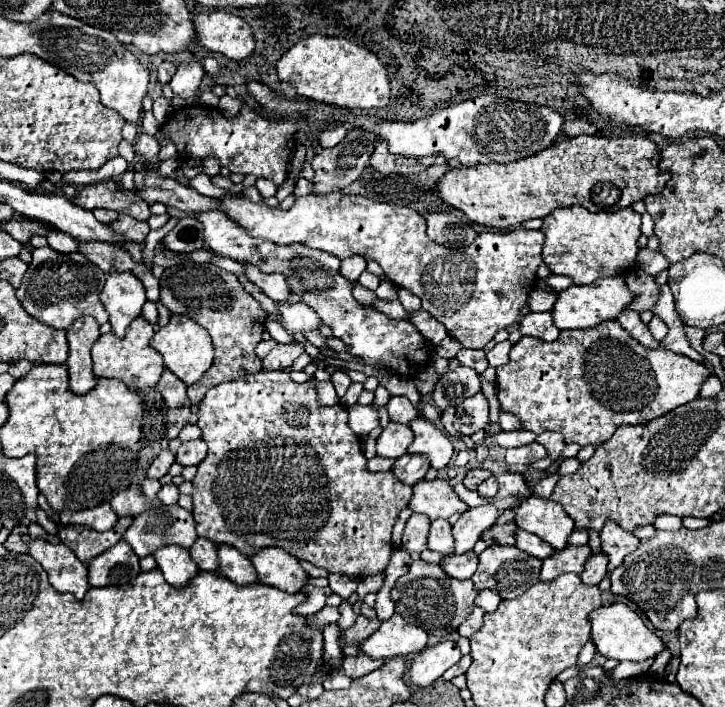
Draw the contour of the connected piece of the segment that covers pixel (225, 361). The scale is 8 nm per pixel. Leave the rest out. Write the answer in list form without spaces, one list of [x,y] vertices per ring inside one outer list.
[[[184,264],[168,268],[160,278],[160,302],[172,314],[188,316],[200,326],[204,326],[214,344],[214,364],[200,378],[200,382],[188,386],[188,398],[192,404],[200,404],[204,394],[216,384],[238,380],[246,374],[262,370],[262,362],[254,354],[254,350],[262,340],[268,316],[262,306],[254,300],[254,296],[244,290],[244,286],[236,280],[234,274],[220,270],[212,272],[210,264]]]

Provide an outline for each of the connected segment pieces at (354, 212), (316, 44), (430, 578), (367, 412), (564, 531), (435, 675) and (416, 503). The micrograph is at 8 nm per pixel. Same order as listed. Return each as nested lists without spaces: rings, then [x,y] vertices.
[[[338,190],[332,192],[330,196],[308,194],[296,198],[290,210],[272,208],[264,200],[254,204],[240,194],[226,194],[220,198],[220,204],[222,212],[232,222],[254,234],[254,238],[264,238],[276,244],[306,244],[310,248],[334,254],[340,260],[354,254],[366,260],[376,260],[382,266],[384,274],[396,286],[412,290],[422,300],[422,308],[430,312],[438,322],[442,322],[454,340],[458,340],[464,348],[472,350],[484,348],[498,330],[508,328],[516,322],[522,306],[530,296],[530,290],[534,288],[536,270],[542,262],[540,254],[542,254],[544,234],[540,234],[540,230],[526,230],[520,226],[514,228],[512,232],[480,232],[472,246],[460,250],[448,250],[444,246],[438,246],[426,236],[426,220],[416,210],[396,204],[374,202],[364,196],[346,196]]]
[[[316,34],[306,40],[300,40],[278,60],[276,70],[278,78],[290,84],[298,96],[336,104],[340,108],[384,108],[390,100],[386,68],[372,52],[344,38],[328,38]]]
[[[422,558],[412,562],[410,572],[396,580],[396,586],[392,588],[390,594],[392,602],[396,604],[396,612],[408,618],[406,622],[422,626],[428,634],[438,638],[456,632],[456,628],[470,616],[476,596],[478,590],[474,588],[472,580],[456,580],[442,570],[440,562],[432,564],[424,562]]]
[[[354,404],[354,406],[348,408],[348,414],[350,414],[348,424],[358,436],[368,436],[380,422],[380,416],[372,406]]]
[[[530,496],[516,508],[516,526],[540,536],[554,550],[564,550],[568,536],[574,532],[574,520],[564,506],[536,496]]]
[[[440,642],[436,646],[424,648],[412,660],[410,682],[416,686],[430,686],[460,658],[462,654],[454,642]]]
[[[420,480],[414,484],[414,494],[408,504],[412,512],[422,512],[430,520],[448,519],[453,514],[462,514],[468,506],[456,496],[454,488],[448,480]]]

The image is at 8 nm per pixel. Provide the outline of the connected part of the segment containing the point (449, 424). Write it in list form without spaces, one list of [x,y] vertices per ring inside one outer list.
[[[449,406],[442,412],[441,415],[441,422],[444,426],[445,432],[446,434],[451,436],[458,435],[458,432],[455,430],[453,426],[455,412],[456,412],[456,408]]]

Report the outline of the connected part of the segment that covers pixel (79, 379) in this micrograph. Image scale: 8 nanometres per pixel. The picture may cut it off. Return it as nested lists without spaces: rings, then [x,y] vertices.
[[[92,316],[78,318],[66,330],[70,356],[68,356],[68,374],[70,374],[70,390],[78,396],[90,392],[96,386],[96,376],[92,374],[92,358],[90,350],[98,340],[98,322]]]

